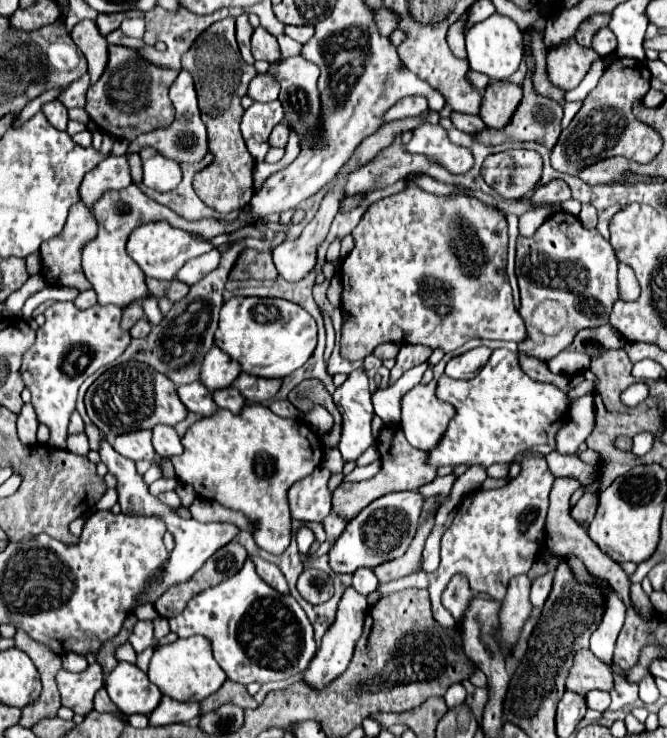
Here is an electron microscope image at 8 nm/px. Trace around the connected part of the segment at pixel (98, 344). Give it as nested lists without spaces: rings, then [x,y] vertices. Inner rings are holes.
[[[55,302],[45,310],[45,324],[37,330],[35,344],[23,354],[21,378],[31,390],[37,420],[51,430],[49,446],[67,448],[67,424],[75,410],[79,386],[103,364],[119,358],[129,346],[129,340],[129,332],[121,328],[121,308],[117,306],[97,304],[87,310],[77,310],[73,302]]]

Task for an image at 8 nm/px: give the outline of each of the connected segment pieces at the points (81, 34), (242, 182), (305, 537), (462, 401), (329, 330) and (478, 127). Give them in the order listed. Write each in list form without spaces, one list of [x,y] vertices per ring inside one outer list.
[[[83,20],[79,22],[73,32],[71,32],[73,42],[79,46],[79,50],[85,54],[87,62],[89,62],[89,76],[91,76],[91,84],[95,84],[99,80],[99,76],[103,74],[105,66],[107,66],[107,40],[97,32],[97,26],[93,20]]]
[[[225,18],[211,24],[193,46],[181,56],[181,66],[191,72],[197,88],[197,100],[201,118],[209,134],[209,150],[215,156],[215,162],[199,172],[193,180],[197,196],[219,214],[229,214],[241,210],[251,200],[253,192],[253,158],[247,152],[239,124],[243,116],[241,98],[247,94],[249,82],[257,76],[255,66],[241,60],[237,40],[235,40],[235,18]]]
[[[302,526],[296,533],[296,541],[299,552],[307,554],[307,550],[311,548],[311,544],[315,541],[315,536],[308,527]]]
[[[505,348],[491,352],[485,368],[471,380],[453,380],[441,376],[437,396],[455,406],[457,414],[451,420],[441,444],[428,451],[427,463],[439,466],[511,462],[519,452],[539,444],[555,448],[555,434],[569,420],[567,394],[551,384],[531,380],[517,362],[517,354]]]
[[[322,313],[324,325],[326,329],[326,349],[324,352],[325,363],[328,363],[329,357],[335,345],[335,331],[331,323],[330,317],[326,313]]]
[[[453,112],[451,122],[461,132],[467,132],[467,134],[479,134],[485,128],[485,124],[479,120],[479,116],[469,116],[469,114],[459,114],[459,112]]]

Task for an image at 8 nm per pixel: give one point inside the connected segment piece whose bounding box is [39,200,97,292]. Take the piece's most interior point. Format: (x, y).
(61, 257)

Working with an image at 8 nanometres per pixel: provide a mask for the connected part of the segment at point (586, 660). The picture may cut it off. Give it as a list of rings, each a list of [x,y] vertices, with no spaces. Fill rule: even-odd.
[[[589,648],[581,649],[574,655],[573,665],[567,676],[567,688],[579,694],[589,690],[609,692],[613,686],[611,670],[605,662],[595,658]]]

